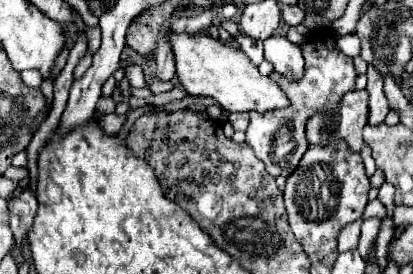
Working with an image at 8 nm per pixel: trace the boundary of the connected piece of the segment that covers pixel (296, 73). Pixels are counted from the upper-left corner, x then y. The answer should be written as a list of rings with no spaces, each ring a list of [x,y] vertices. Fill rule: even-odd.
[[[270,36],[264,40],[264,58],[274,66],[276,72],[290,80],[298,80],[304,72],[304,58],[300,48],[284,36]]]

